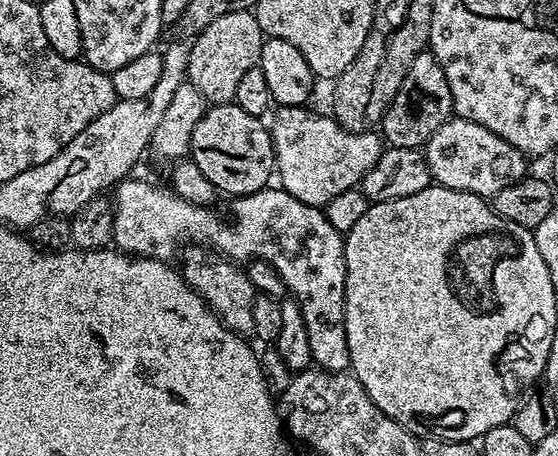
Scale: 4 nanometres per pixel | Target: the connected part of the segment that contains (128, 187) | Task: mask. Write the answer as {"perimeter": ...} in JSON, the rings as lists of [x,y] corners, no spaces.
{"perimeter":[[[127,178],[113,189],[114,242],[120,252],[136,256],[147,256],[153,260],[173,261],[183,246],[206,246],[222,253],[228,260],[249,262],[267,260],[280,274],[287,293],[300,306],[304,314],[304,326],[308,326],[308,346],[312,346],[311,361],[325,372],[345,372],[350,366],[348,334],[346,333],[346,242],[343,233],[328,222],[322,208],[292,198],[280,186],[267,186],[233,201],[230,221],[221,220],[204,204],[193,204],[180,198],[169,187],[149,184],[146,180]]]}

